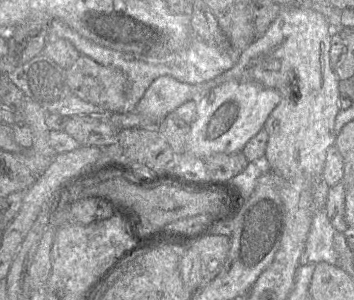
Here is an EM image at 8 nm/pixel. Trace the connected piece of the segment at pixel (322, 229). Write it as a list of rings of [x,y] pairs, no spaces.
[[[325,208],[315,211],[299,265],[326,262],[337,266],[333,247],[335,232],[336,230],[327,218]]]

